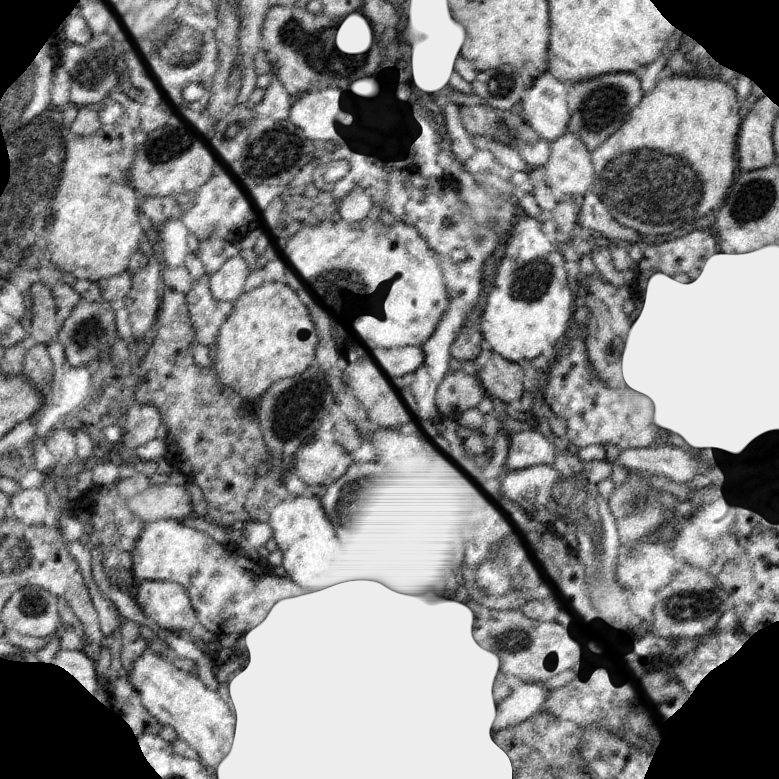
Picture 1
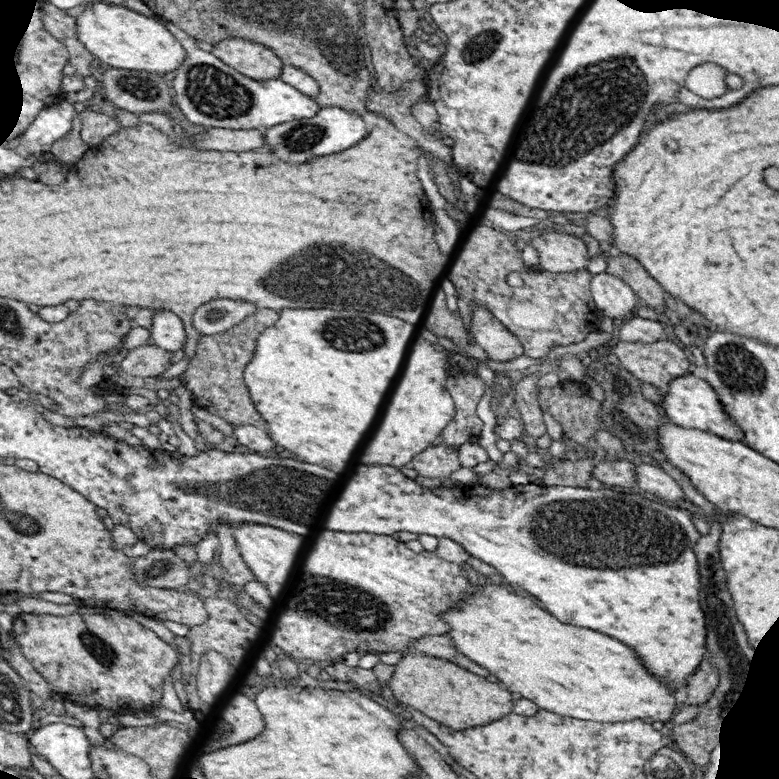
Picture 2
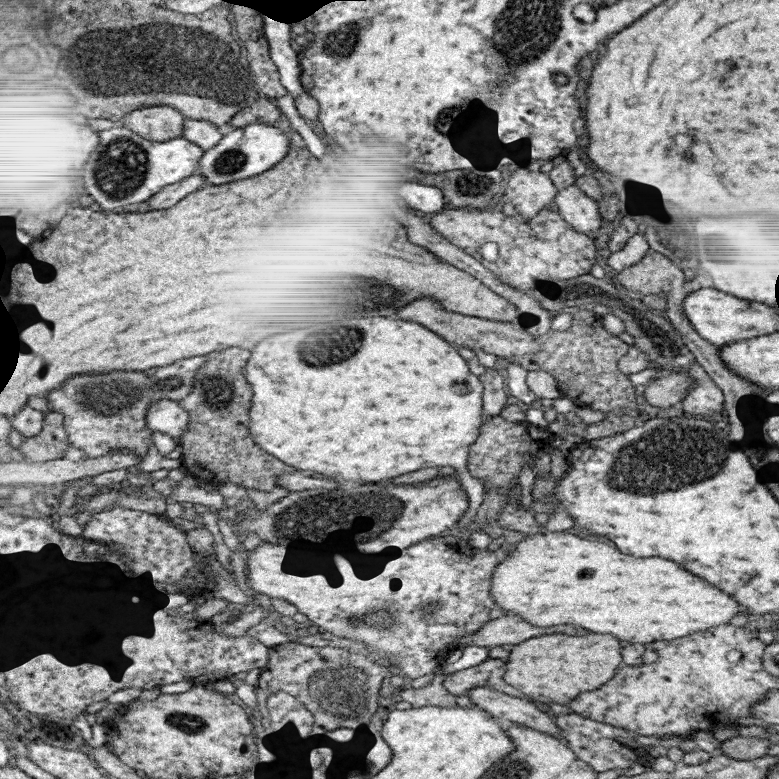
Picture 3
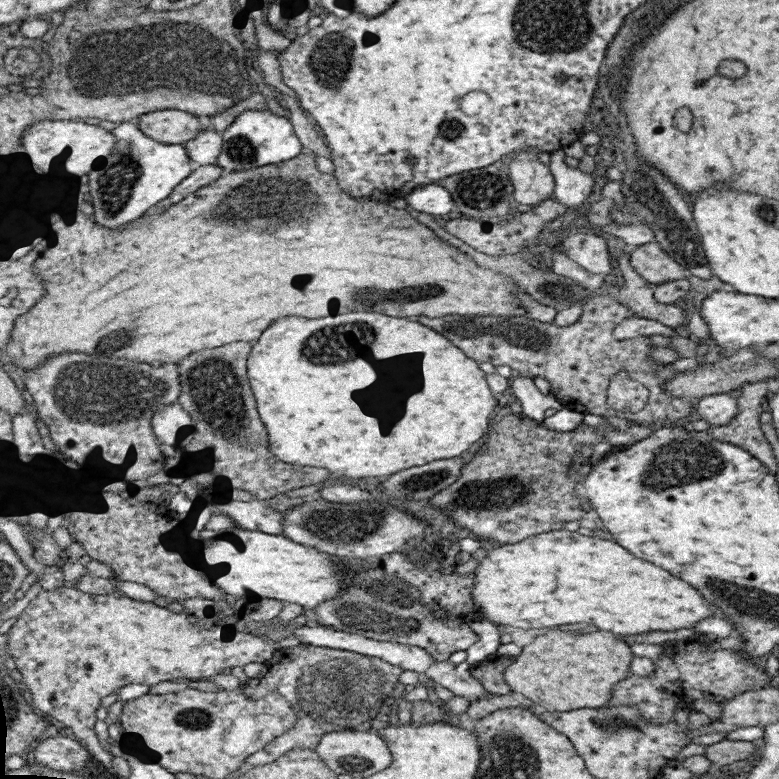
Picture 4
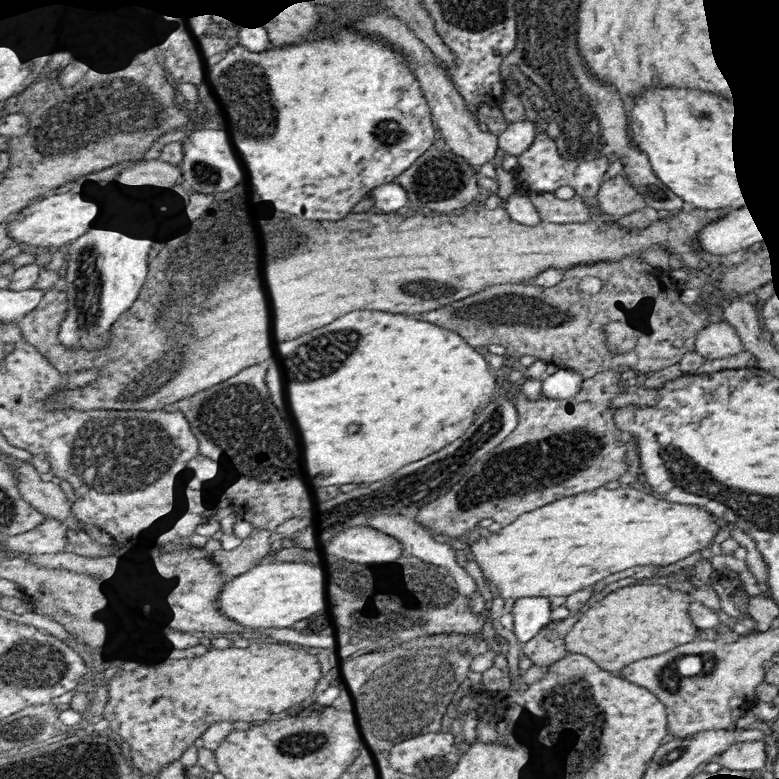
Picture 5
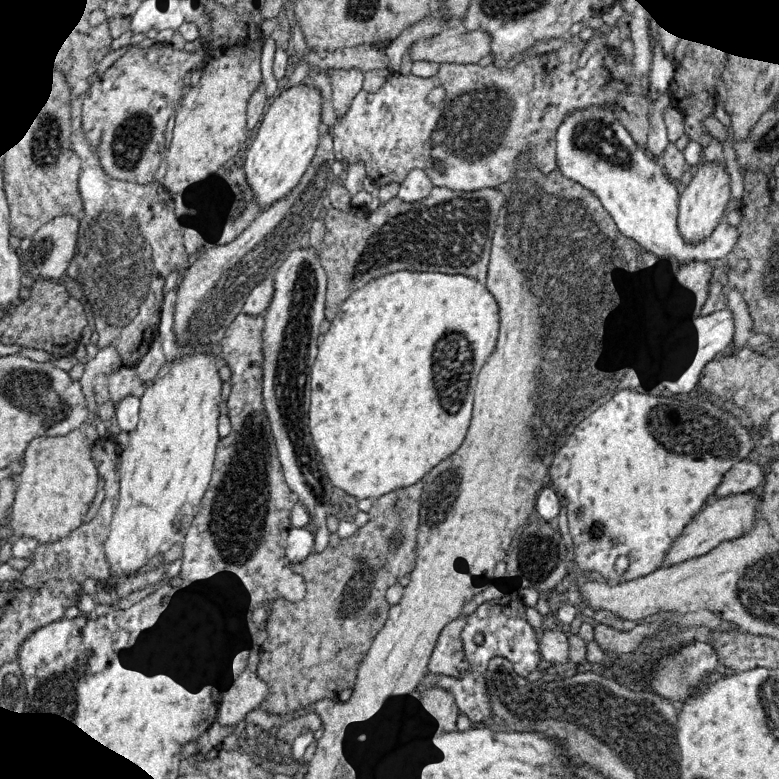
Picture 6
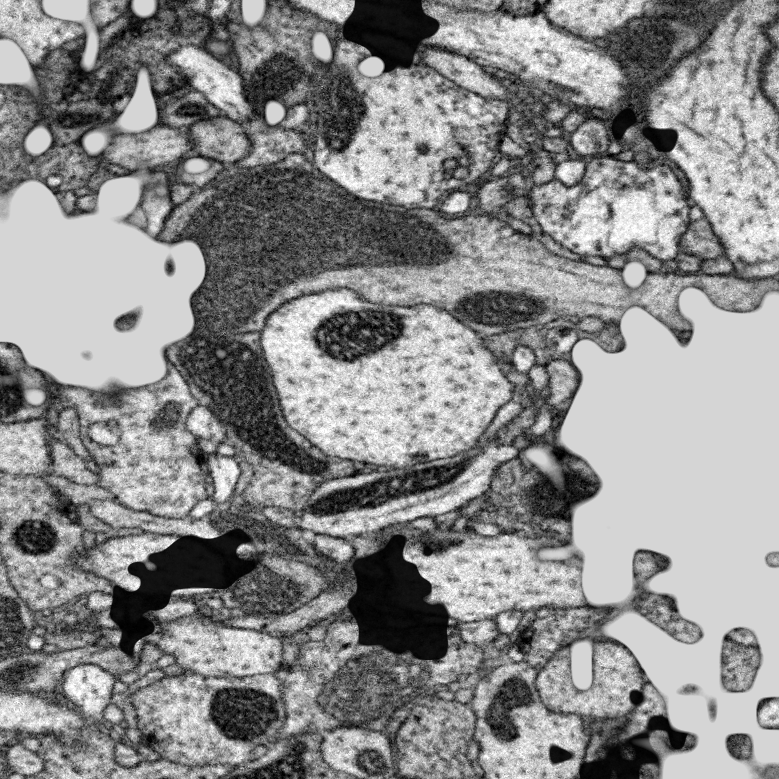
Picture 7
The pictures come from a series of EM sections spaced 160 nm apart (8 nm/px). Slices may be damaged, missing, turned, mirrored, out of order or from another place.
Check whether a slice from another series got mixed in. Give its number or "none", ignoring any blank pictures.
1

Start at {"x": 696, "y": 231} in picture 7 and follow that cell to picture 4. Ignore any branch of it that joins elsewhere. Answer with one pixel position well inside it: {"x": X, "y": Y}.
{"x": 651, "y": 262}

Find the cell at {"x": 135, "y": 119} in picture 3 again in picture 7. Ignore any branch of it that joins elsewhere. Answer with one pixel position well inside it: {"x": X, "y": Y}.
{"x": 221, "y": 139}

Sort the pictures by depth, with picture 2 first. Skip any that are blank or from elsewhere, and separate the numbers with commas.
2, 3, 4, 5, 6, 7

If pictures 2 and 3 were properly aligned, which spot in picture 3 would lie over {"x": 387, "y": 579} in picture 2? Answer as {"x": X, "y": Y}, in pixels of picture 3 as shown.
{"x": 468, "y": 573}

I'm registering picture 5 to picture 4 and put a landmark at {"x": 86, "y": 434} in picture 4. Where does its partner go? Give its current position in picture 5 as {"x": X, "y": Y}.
{"x": 111, "y": 500}

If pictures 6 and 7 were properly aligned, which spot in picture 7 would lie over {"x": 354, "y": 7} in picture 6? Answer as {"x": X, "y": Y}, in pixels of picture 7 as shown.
{"x": 36, "y": 541}

